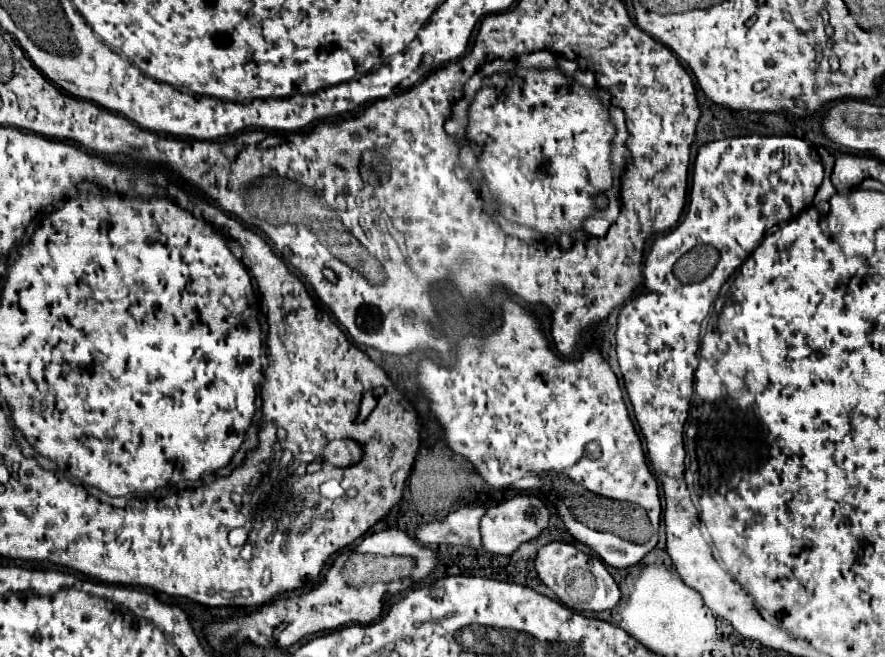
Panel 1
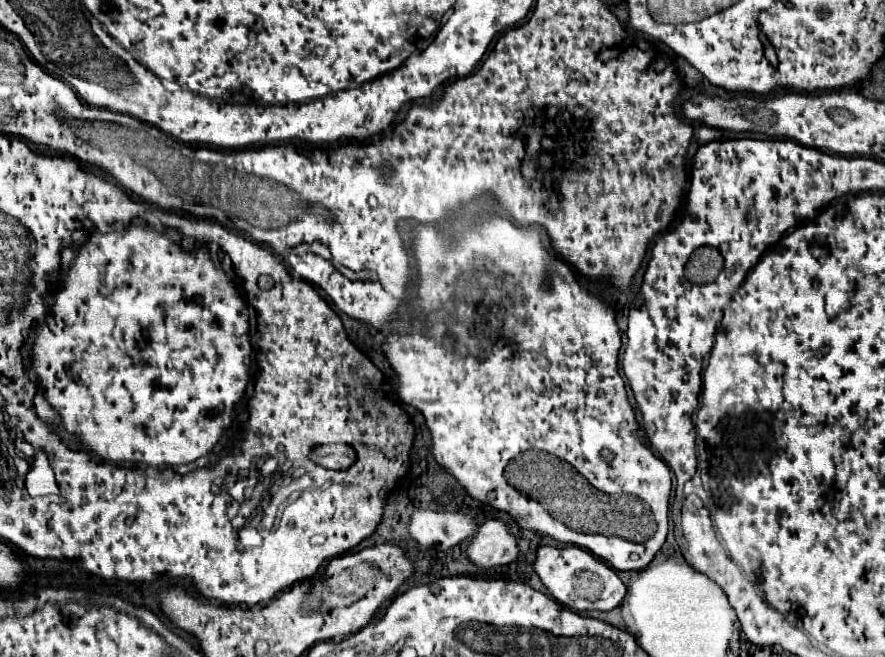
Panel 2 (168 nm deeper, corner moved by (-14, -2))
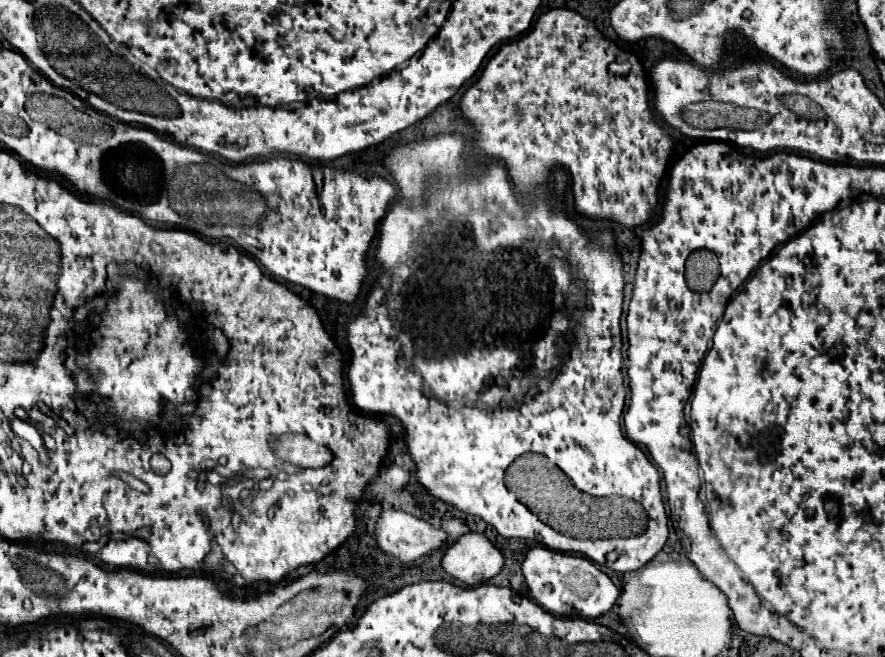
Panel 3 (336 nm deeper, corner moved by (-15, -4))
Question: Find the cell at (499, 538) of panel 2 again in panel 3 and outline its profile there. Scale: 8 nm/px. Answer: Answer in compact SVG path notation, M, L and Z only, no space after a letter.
M464 534L448 544L442 556L442 568L466 586L482 584L494 578L504 566L502 552L482 534Z

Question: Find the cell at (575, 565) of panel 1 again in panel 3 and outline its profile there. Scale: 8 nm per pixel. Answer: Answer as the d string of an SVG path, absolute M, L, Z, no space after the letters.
M534 546L526 552L526 558L522 562L522 574L526 586L530 588L530 596L544 610L558 616L566 616L568 612L572 612L578 618L598 618L614 606L620 594L612 580L604 572L600 572L596 564L588 558L556 552L544 546Z

